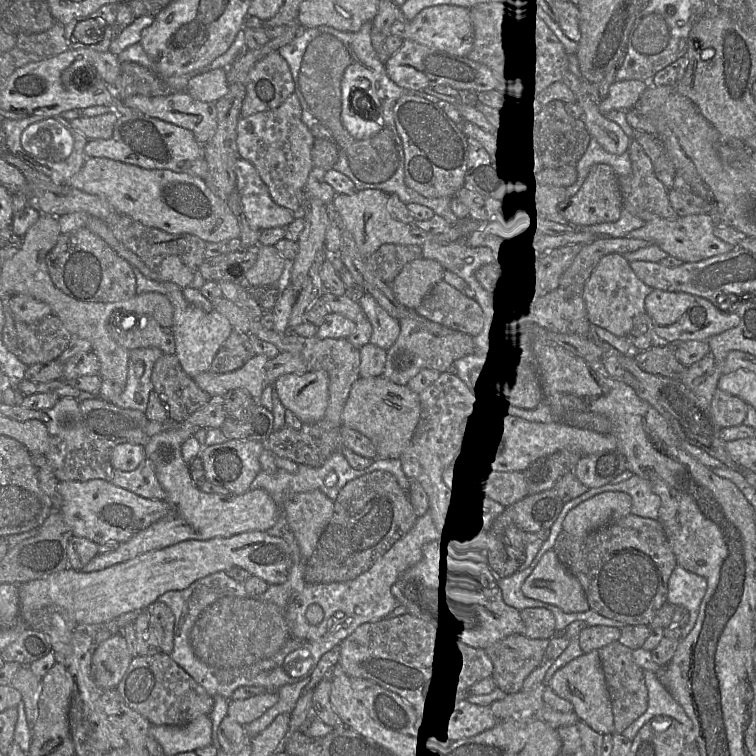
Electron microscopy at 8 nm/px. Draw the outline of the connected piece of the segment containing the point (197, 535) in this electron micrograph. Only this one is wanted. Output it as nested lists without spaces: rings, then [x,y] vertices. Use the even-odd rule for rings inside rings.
[[[185,420],[177,427],[151,436],[144,446],[146,459],[153,462],[156,477],[163,488],[168,504],[167,514],[147,528],[119,543],[114,551],[96,555],[81,571],[89,573],[131,560],[145,552],[163,549],[185,540],[208,540],[230,537],[248,531],[267,531],[276,523],[280,508],[263,489],[248,490],[242,494],[205,493],[192,481],[188,466],[181,454],[181,445],[197,432],[199,427]]]

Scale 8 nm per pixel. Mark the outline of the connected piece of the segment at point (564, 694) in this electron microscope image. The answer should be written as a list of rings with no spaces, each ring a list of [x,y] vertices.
[[[598,651],[582,654],[568,662],[554,673],[548,685],[558,696],[572,704],[580,721],[600,734],[615,733],[611,700]]]

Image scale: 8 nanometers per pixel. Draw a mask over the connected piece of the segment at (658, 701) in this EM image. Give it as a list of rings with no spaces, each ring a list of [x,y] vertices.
[[[643,670],[643,675],[648,690],[647,709],[620,734],[623,734],[629,740],[633,740],[641,727],[657,716],[668,716],[688,728],[693,728],[692,720],[682,706],[673,698],[668,689],[661,683],[658,675],[649,670]]]

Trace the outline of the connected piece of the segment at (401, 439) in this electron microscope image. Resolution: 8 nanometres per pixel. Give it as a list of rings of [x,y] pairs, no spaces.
[[[381,375],[360,377],[353,383],[341,419],[343,426],[352,428],[371,440],[377,458],[399,459],[414,435],[420,416],[420,394],[407,385],[396,384]]]

